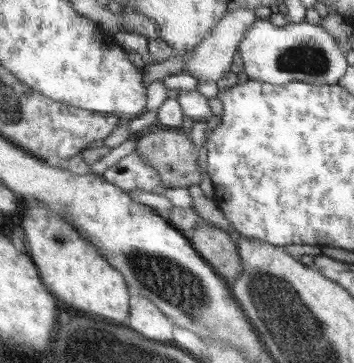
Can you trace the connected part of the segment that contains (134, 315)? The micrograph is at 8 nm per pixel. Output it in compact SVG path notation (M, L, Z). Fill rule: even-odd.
M137 292L131 295L128 324L129 328L140 332L149 340L173 343L174 323L159 310L154 302Z

